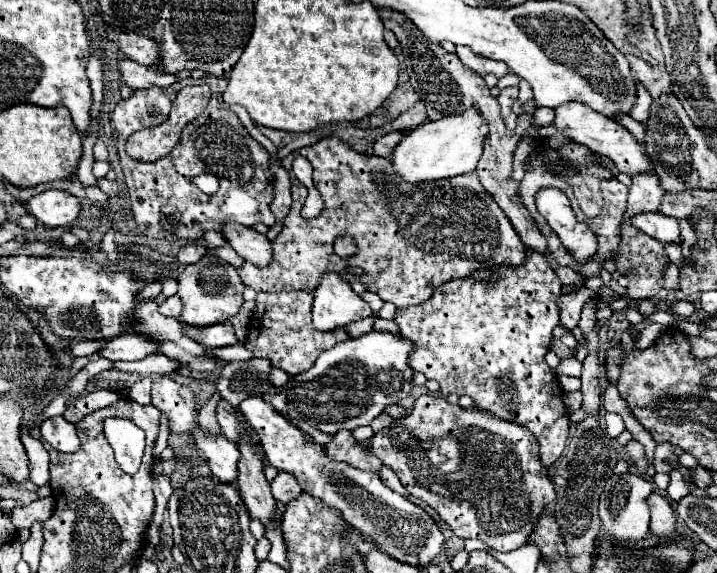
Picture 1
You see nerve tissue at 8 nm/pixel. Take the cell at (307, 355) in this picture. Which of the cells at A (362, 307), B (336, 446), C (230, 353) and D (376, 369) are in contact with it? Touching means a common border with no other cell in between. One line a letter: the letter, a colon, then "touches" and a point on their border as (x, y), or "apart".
A: touches (312, 320)
B: apart
C: touches (249, 349)
D: touches (319, 355)

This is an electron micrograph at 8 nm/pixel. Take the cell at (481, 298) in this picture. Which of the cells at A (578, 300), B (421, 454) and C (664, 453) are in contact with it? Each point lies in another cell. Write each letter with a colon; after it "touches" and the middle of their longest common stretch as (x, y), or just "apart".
A: touches (557, 303)
B: touches (520, 425)
C: apart

